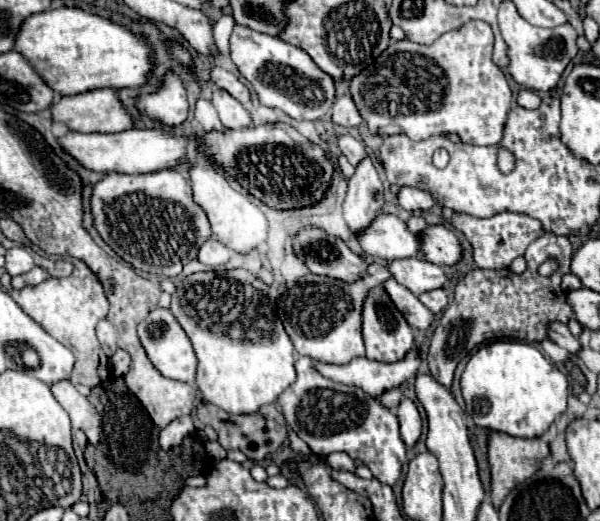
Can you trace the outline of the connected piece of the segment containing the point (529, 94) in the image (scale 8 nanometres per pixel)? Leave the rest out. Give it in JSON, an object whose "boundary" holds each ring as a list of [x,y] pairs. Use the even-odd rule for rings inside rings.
{"boundary":[[[521,90],[517,96],[517,104],[523,108],[529,108],[529,110],[535,110],[535,108],[539,108],[541,98],[533,90]]]}

